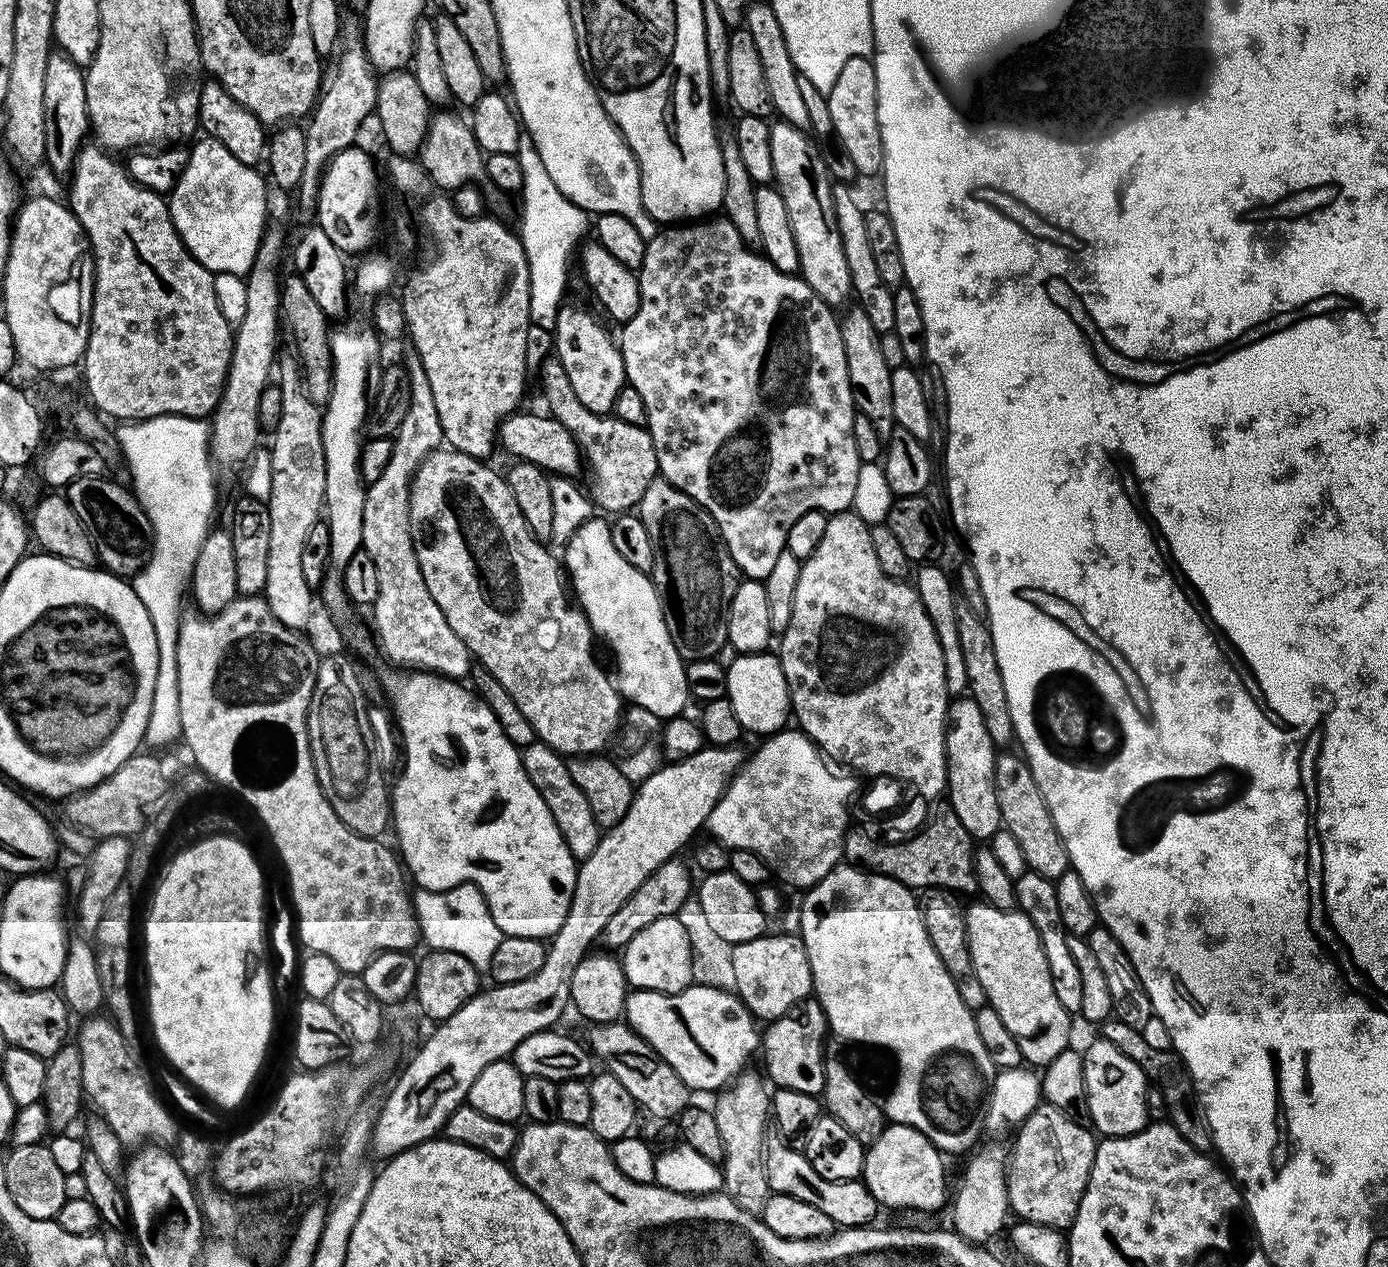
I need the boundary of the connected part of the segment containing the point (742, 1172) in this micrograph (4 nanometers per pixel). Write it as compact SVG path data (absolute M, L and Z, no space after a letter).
M753 1070L741 1073L726 1089L717 1095L713 1113L723 1142L724 1192L738 1202L748 1213L758 1216L763 1213L771 1188L764 1166L764 1138L771 1111L771 1093L767 1083Z

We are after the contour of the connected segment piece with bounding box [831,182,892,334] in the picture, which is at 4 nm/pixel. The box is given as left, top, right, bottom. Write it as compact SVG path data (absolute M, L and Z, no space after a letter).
M833 183L832 205L834 206L834 218L837 220L838 234L841 236L845 258L847 260L849 272L851 274L852 288L856 298L858 296L859 307L868 313L869 318L874 322L876 331L883 334L892 331L892 322L887 315L880 316L880 311L885 311L886 306L892 303L892 292L885 286L878 274L878 268L874 263L873 251L870 249L868 236L869 217L864 216L858 201L852 197L852 192L847 183Z

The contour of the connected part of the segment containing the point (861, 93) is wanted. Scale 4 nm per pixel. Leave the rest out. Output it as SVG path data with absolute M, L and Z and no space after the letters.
M855 56L842 66L834 86L826 94L830 119L846 153L861 177L872 176L884 166L884 143L878 122L878 74L867 56Z

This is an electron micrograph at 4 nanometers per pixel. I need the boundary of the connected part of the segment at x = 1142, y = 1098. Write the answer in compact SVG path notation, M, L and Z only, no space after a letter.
M1097 1038L1088 1049L1083 1049L1082 1055L1086 1098L1092 1115L1091 1127L1104 1138L1129 1136L1147 1128L1150 1121L1147 1114L1146 1094L1150 1084L1138 1062L1126 1058L1126 1054L1122 1054L1122 1050L1118 1050L1116 1044L1103 1038Z

